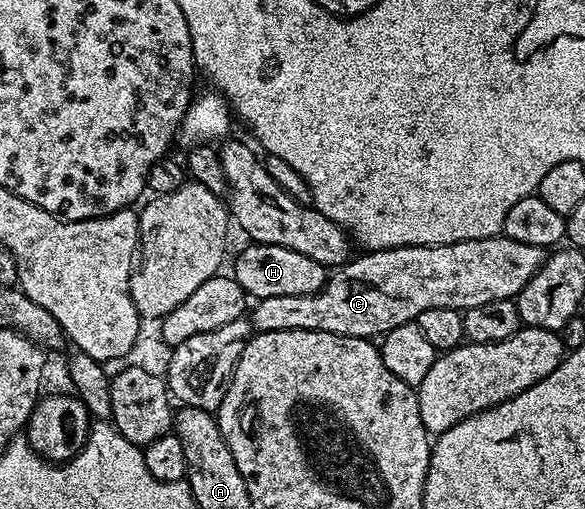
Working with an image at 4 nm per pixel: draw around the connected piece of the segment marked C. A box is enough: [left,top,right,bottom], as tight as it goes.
[249,235,545,339]

